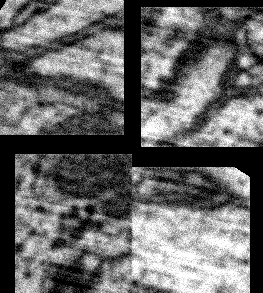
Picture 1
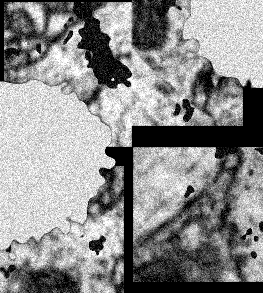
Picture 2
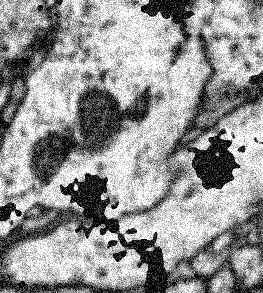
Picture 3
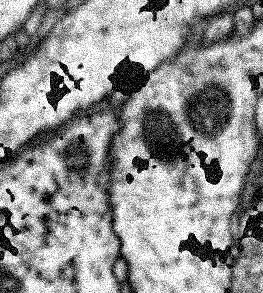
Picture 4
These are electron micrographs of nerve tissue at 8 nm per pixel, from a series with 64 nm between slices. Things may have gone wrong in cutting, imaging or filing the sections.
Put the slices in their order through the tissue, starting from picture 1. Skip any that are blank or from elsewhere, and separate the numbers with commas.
1, 4, 3, 2

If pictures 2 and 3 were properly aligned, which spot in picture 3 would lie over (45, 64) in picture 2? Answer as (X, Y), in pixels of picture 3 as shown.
(224, 224)

